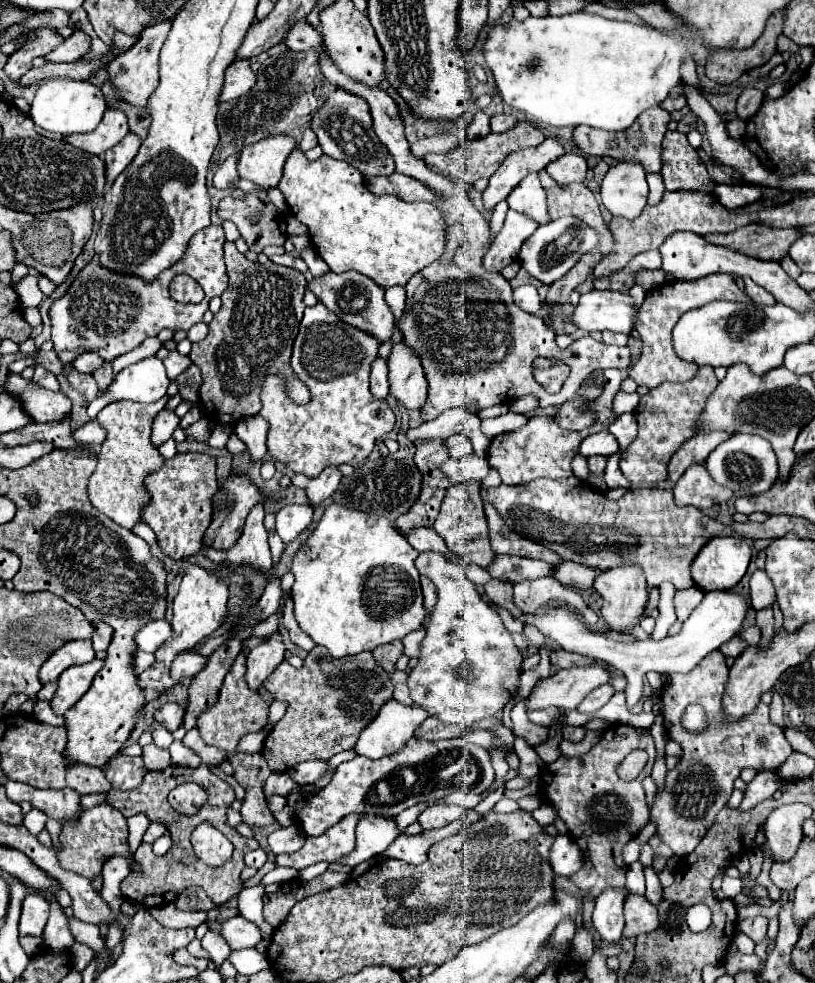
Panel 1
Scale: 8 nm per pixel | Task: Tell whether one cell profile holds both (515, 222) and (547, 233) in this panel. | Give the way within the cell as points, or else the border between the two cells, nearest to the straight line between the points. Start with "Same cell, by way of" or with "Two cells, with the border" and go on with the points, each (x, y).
Two cells, with the border (518, 260), (522, 244), (528, 238), (530, 238), (530, 236), (532, 236), (532, 234), (534, 234), (535, 231), (537, 231), (539, 225)

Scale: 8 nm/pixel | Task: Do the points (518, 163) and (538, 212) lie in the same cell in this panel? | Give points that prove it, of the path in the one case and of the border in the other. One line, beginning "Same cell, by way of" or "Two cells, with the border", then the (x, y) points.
Two cells, with the border (507, 201), (510, 192), (513, 192), (514, 188), (530, 172), (539, 171)

